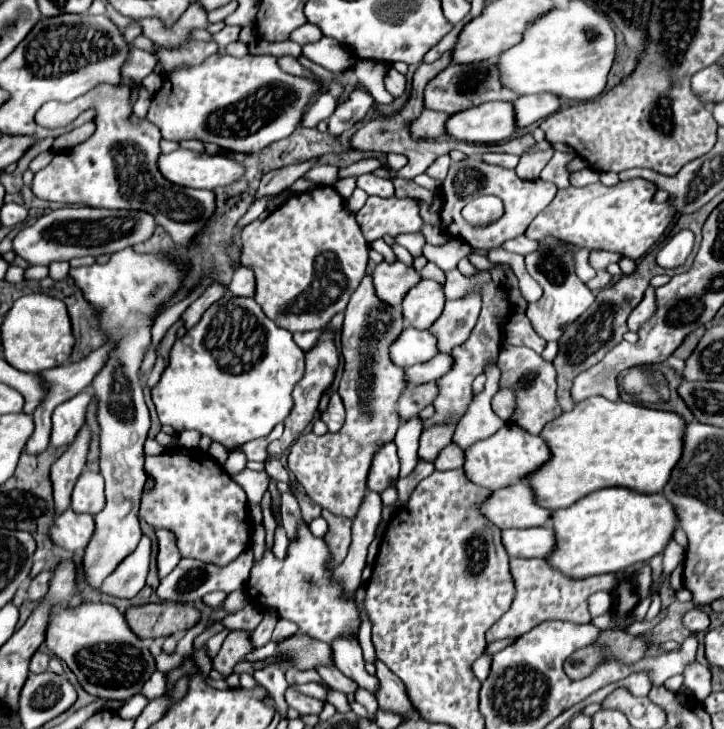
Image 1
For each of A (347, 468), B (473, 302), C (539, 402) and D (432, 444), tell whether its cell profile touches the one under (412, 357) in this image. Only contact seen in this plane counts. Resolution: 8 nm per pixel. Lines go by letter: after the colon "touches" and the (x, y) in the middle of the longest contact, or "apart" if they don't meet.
A: touches (389, 355)
B: touches (435, 339)
C: apart
D: apart

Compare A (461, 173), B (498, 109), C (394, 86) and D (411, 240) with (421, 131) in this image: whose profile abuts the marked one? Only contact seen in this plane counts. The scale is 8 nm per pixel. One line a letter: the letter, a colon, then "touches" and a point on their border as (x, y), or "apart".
A: apart
B: touches (445, 126)
C: apart
D: apart

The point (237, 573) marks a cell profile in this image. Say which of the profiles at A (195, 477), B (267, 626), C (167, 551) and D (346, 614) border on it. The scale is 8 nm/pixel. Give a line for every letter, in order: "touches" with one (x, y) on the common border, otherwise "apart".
A: touches (215, 563)
B: apart
C: touches (172, 570)
D: touches (249, 573)

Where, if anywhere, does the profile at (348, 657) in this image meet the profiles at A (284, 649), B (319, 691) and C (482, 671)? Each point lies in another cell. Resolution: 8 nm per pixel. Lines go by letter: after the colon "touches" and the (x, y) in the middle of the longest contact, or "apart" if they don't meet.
A: touches (331, 655)
B: apart
C: apart

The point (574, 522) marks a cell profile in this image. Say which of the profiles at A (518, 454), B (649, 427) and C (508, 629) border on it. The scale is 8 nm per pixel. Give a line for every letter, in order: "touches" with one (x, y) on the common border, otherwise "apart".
A: apart
B: touches (604, 488)
C: touches (573, 577)

